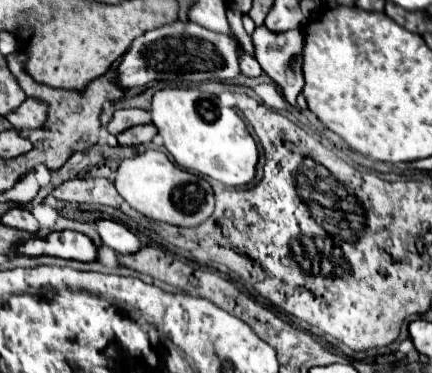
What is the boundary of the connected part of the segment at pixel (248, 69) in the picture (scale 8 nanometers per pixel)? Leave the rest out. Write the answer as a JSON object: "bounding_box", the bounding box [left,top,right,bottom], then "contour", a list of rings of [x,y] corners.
{"bounding_box":[241,52,263,76],"contour":[[[241,52],[241,74],[245,74],[245,76],[261,76],[263,74],[259,62],[253,56],[249,56],[247,52]]]}

